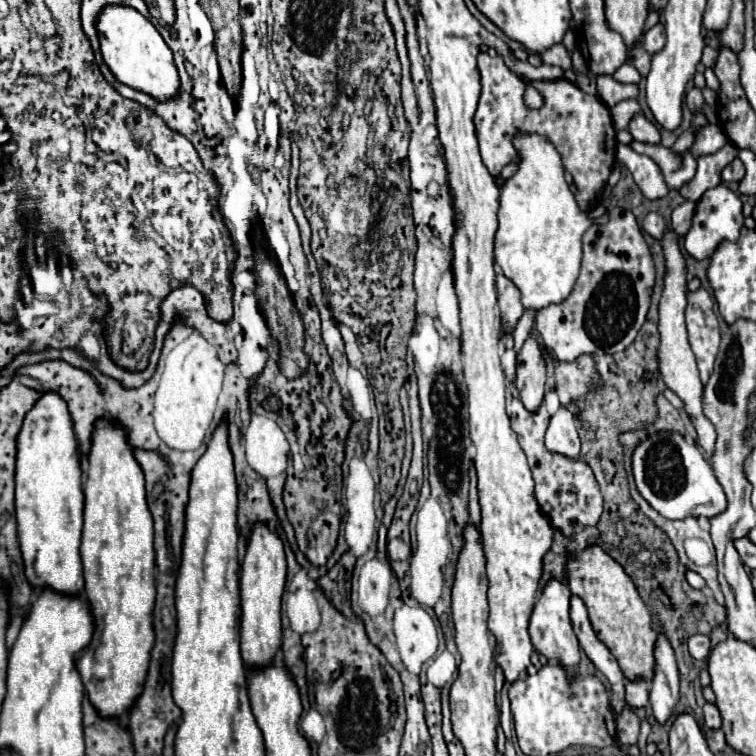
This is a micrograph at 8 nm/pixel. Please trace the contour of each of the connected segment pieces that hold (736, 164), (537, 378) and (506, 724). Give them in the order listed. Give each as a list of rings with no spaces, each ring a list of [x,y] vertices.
[[[734,159],[730,165],[722,169],[722,181],[724,183],[738,183],[744,177],[744,165],[740,159]]]
[[[530,335],[516,359],[516,387],[526,409],[536,411],[546,391],[546,361],[544,345],[536,335]]]
[[[504,682],[503,688],[501,690],[501,713],[500,713],[500,725],[502,729],[504,729],[504,733],[506,733],[506,738],[511,740],[512,733],[514,730],[513,718],[510,709],[510,701],[508,698],[508,690],[510,684],[508,682]]]

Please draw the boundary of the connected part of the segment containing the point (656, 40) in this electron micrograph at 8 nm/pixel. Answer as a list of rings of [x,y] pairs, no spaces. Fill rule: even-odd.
[[[658,23],[650,31],[646,31],[646,35],[644,35],[644,49],[650,55],[658,53],[664,47],[664,43],[666,43],[666,33],[664,33],[664,25],[662,23]]]

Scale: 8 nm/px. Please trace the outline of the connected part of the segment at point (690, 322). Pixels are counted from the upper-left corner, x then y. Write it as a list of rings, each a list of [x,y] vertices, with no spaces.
[[[698,289],[696,293],[688,293],[686,327],[688,327],[690,347],[698,361],[702,385],[706,385],[708,377],[712,375],[712,367],[714,367],[718,343],[720,343],[720,327],[712,311],[712,299],[708,291]]]

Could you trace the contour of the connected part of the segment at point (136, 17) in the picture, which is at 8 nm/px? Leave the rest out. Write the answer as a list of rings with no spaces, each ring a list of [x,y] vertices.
[[[106,5],[96,19],[96,31],[102,57],[120,83],[144,91],[160,101],[172,99],[178,93],[180,79],[172,61],[172,51],[144,15],[126,5]]]

